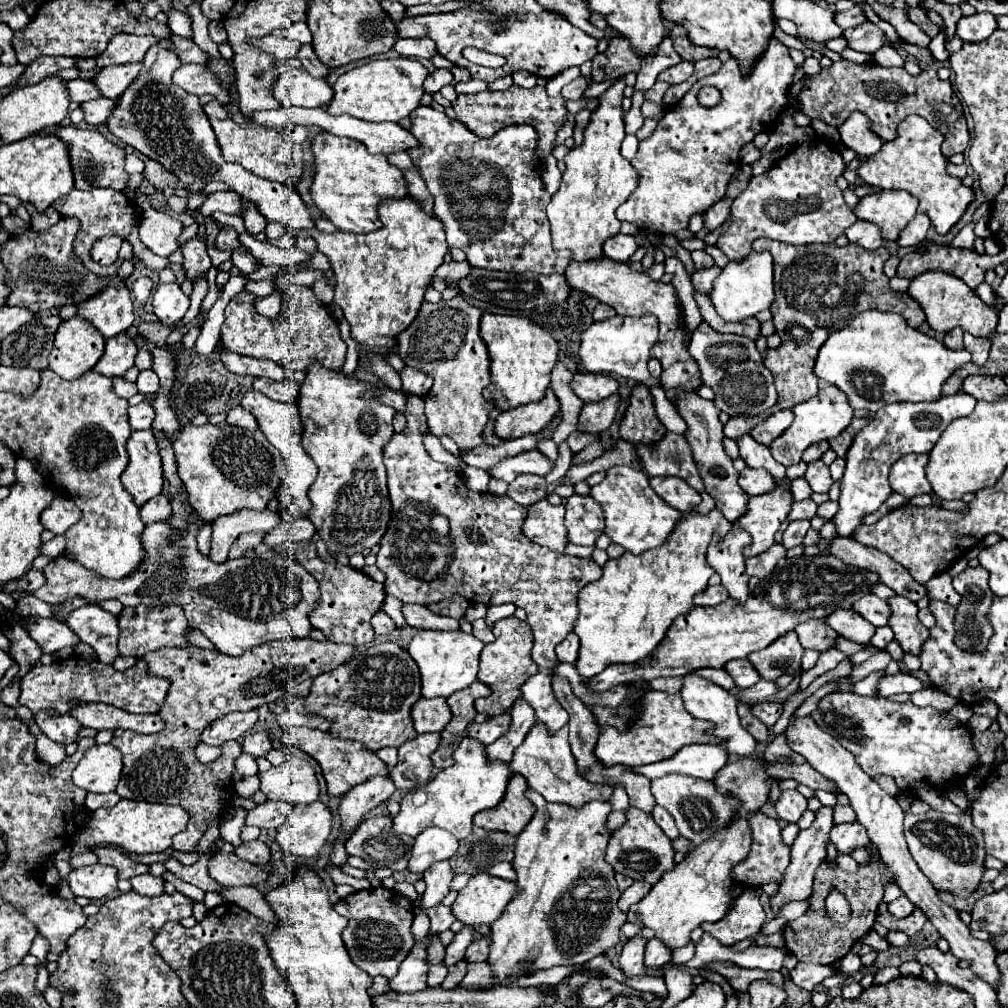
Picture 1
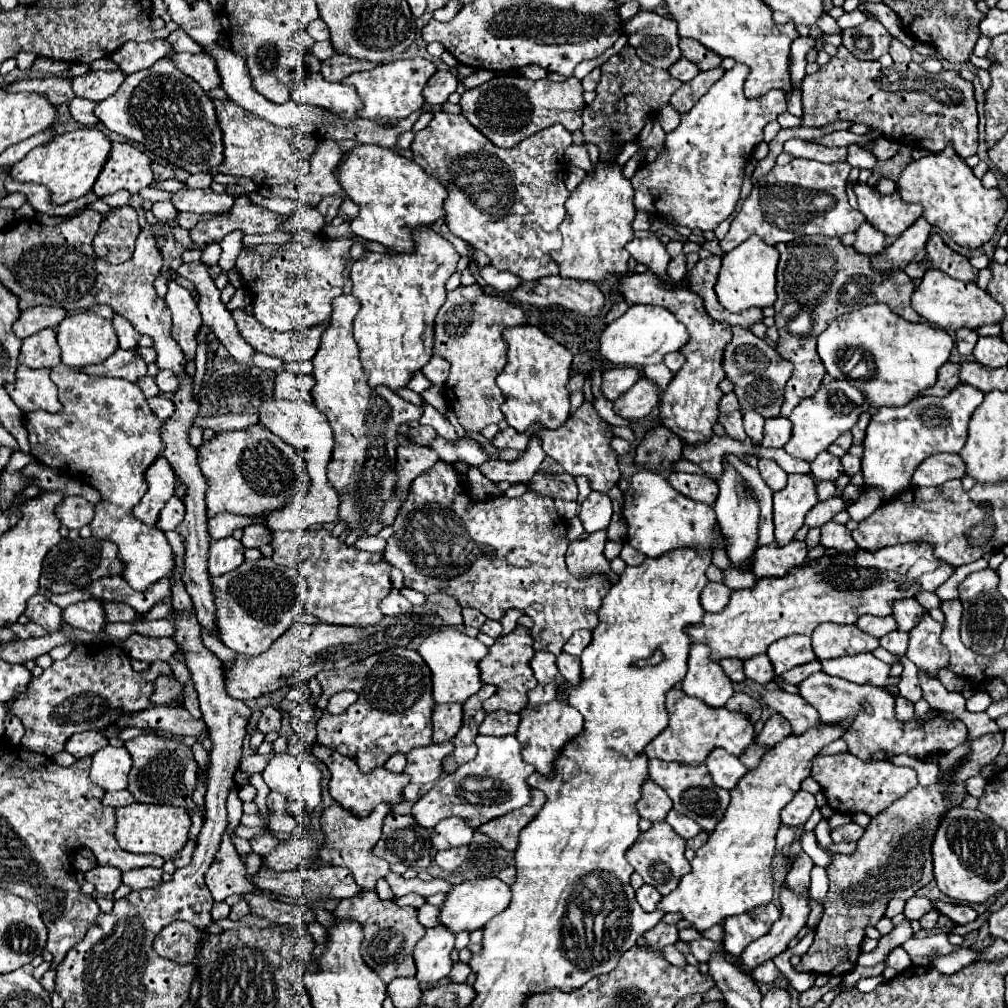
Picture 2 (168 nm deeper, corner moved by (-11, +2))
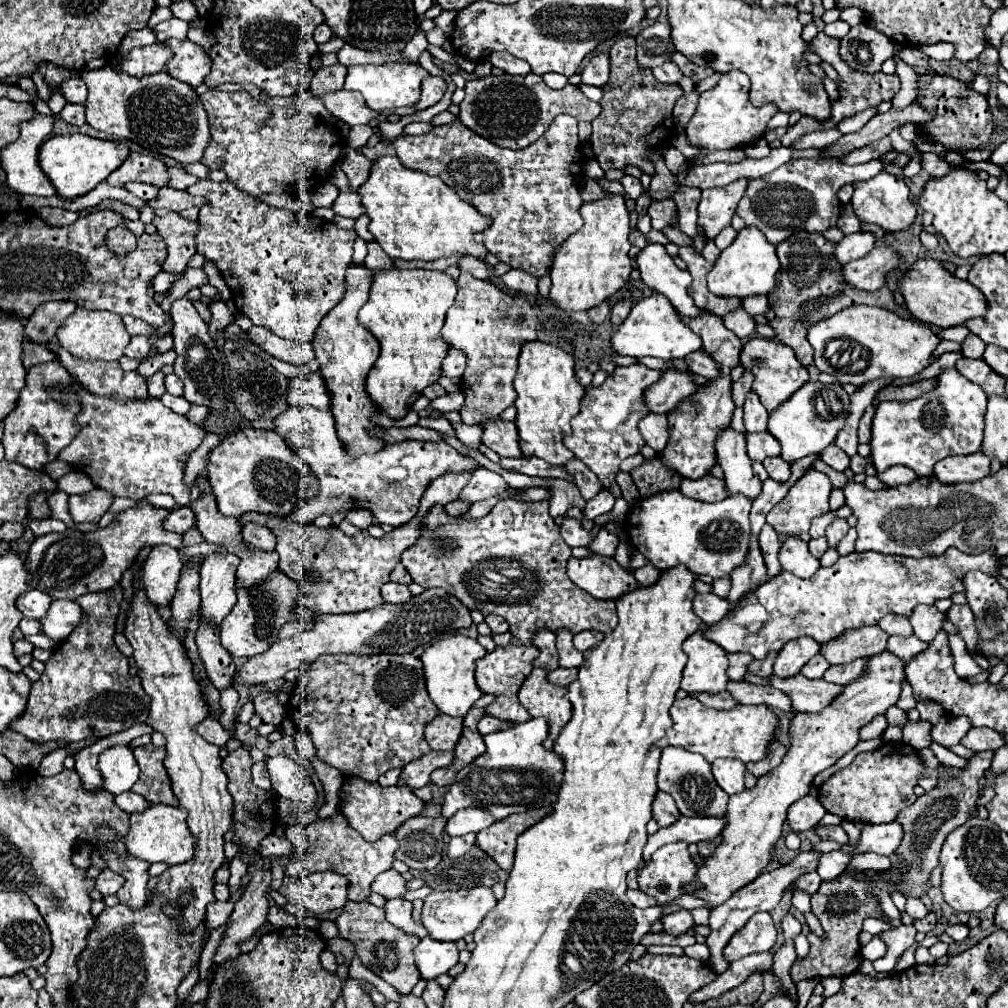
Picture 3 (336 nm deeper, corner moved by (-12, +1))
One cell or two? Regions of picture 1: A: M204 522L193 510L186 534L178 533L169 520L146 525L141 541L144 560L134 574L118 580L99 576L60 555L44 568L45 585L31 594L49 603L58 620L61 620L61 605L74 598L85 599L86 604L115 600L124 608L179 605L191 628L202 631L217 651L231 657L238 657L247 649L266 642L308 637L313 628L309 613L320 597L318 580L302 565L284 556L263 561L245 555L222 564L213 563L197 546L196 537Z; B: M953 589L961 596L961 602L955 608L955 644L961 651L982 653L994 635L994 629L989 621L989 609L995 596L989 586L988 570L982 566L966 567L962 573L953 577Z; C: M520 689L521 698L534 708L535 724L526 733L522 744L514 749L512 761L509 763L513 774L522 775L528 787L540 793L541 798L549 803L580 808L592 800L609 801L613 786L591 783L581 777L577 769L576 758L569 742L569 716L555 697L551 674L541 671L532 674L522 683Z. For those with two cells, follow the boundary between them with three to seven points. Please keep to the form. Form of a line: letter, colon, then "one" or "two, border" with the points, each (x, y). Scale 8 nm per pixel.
A: one
B: one
C: two, border (535, 722), (542, 723), (551, 731), (556, 731), (562, 725), (567, 724)

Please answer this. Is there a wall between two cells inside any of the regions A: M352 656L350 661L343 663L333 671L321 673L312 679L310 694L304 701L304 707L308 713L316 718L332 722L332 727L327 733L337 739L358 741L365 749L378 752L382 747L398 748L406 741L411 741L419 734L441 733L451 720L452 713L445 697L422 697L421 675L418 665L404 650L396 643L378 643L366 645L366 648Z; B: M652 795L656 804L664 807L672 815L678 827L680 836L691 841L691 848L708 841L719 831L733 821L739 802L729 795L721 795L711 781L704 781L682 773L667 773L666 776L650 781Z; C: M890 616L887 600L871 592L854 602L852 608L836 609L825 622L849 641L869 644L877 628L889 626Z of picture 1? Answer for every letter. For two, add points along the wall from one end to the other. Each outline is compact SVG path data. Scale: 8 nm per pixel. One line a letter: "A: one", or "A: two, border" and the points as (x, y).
A: two, border (421, 698), (418, 698), (411, 705), (410, 709), (412, 725), (419, 733)
B: one
C: two, border (850, 608), (864, 617), (877, 627)

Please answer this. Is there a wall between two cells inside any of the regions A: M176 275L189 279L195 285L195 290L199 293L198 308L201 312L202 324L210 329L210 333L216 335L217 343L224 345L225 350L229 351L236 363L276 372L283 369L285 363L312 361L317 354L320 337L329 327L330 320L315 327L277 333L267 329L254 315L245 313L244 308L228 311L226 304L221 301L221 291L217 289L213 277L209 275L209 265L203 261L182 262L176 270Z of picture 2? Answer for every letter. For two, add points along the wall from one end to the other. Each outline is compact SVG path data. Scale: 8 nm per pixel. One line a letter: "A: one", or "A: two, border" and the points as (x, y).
A: two, border (231, 312), (230, 314), (236, 329), (250, 346), (258, 352), (275, 356), (284, 363)

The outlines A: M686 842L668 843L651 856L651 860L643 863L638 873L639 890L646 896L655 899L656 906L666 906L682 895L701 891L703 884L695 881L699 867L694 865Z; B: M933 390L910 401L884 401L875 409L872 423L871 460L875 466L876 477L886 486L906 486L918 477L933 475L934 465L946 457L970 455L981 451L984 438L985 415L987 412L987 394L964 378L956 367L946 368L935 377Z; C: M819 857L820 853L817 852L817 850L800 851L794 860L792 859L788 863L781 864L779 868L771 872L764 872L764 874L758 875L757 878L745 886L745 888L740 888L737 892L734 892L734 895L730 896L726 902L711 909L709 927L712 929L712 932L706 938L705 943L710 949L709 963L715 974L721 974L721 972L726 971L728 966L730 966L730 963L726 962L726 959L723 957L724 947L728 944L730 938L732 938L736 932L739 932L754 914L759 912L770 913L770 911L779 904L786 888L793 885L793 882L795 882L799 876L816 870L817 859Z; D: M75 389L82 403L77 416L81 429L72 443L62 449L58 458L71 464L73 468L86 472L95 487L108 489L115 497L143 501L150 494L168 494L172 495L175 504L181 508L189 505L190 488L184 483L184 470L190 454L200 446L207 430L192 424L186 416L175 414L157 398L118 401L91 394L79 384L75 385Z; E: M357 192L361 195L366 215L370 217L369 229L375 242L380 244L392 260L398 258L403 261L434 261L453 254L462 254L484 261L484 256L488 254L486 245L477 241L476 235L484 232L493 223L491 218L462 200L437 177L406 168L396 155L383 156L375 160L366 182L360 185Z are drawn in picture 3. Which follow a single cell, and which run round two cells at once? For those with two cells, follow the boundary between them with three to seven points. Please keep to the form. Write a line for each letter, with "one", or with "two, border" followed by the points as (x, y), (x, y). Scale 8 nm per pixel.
A: one
B: two, border (877, 473), (895, 463), (901, 463), (911, 468), (919, 476)
C: one
D: one
E: one

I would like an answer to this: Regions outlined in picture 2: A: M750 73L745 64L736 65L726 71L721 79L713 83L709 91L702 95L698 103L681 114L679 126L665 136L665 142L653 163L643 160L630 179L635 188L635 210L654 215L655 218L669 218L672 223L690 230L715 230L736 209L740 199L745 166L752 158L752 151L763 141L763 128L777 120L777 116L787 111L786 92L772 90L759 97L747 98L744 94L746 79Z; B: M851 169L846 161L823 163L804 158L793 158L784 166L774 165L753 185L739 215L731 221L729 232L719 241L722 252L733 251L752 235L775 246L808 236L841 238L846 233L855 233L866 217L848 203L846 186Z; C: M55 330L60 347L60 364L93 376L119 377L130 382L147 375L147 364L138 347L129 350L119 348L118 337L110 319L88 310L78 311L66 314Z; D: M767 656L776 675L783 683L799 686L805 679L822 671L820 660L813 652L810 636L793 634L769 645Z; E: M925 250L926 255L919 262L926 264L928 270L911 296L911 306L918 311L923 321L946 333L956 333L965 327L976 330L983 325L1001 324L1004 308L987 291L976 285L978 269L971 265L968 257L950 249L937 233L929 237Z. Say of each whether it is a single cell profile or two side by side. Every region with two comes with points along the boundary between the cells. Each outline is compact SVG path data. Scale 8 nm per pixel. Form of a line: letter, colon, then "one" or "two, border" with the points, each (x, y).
A: one
B: one
C: two, border (118, 348), (102, 361), (79, 369)
D: two, border (816, 659), (793, 666), (777, 675)
E: two, border (928, 269), (937, 268), (959, 280), (975, 283)

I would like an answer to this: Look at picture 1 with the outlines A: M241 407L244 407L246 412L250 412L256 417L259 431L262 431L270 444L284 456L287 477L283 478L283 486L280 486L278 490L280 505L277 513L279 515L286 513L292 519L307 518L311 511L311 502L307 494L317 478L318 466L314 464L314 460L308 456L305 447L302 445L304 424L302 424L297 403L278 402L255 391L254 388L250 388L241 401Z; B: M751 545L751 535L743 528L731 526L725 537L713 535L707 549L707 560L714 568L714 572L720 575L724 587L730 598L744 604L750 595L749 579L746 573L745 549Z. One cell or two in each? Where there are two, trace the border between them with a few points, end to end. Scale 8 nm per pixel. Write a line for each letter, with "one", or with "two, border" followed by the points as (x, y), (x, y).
A: one
B: one

